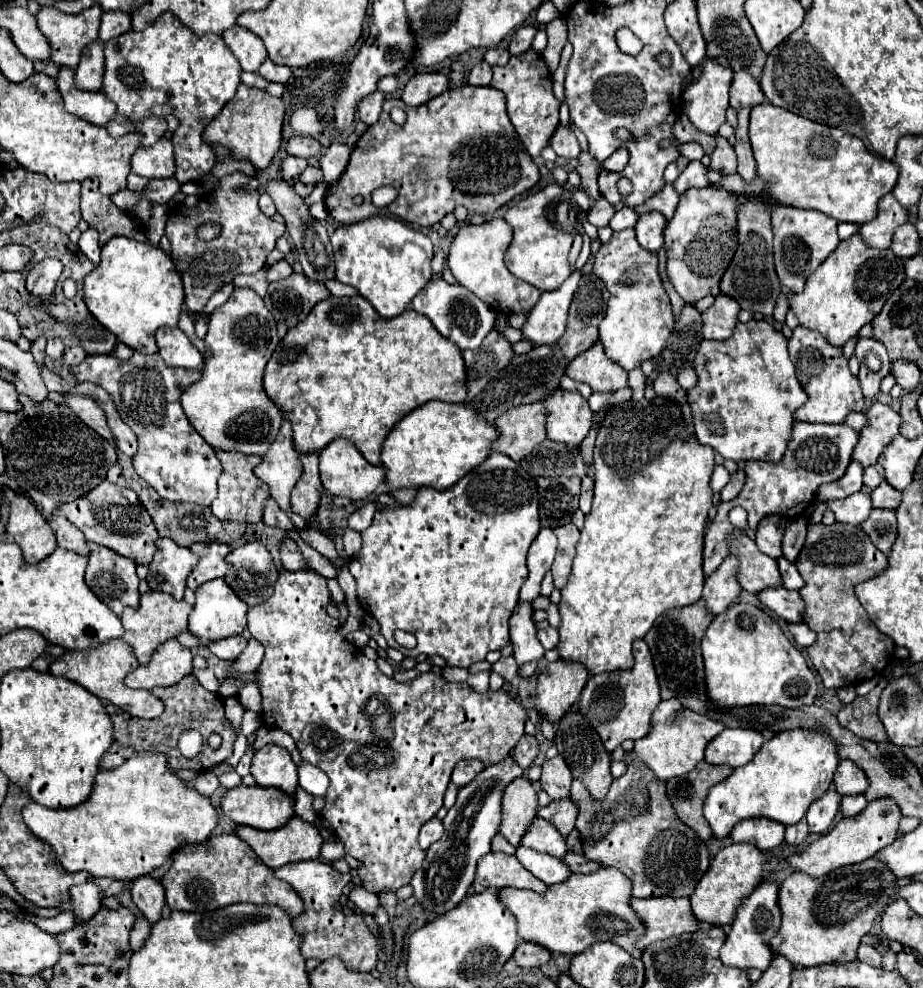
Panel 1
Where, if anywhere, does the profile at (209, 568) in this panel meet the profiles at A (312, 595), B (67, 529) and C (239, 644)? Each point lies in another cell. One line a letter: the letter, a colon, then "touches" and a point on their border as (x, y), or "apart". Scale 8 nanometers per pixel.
A: apart
B: apart
C: apart

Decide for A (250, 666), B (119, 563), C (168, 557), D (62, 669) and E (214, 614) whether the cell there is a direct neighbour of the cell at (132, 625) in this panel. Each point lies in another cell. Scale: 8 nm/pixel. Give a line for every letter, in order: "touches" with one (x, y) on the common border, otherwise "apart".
A: apart
B: touches (131, 606)
C: touches (167, 593)
D: touches (131, 650)
E: touches (188, 616)

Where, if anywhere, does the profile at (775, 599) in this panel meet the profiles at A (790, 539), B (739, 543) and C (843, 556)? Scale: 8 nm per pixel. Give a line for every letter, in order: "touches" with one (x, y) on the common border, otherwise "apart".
A: apart
B: touches (767, 588)
C: touches (803, 602)

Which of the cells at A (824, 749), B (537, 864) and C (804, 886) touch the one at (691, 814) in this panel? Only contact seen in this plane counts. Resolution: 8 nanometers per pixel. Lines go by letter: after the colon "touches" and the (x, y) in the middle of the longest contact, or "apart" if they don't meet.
A: touches (706, 798)
B: apart
C: apart

